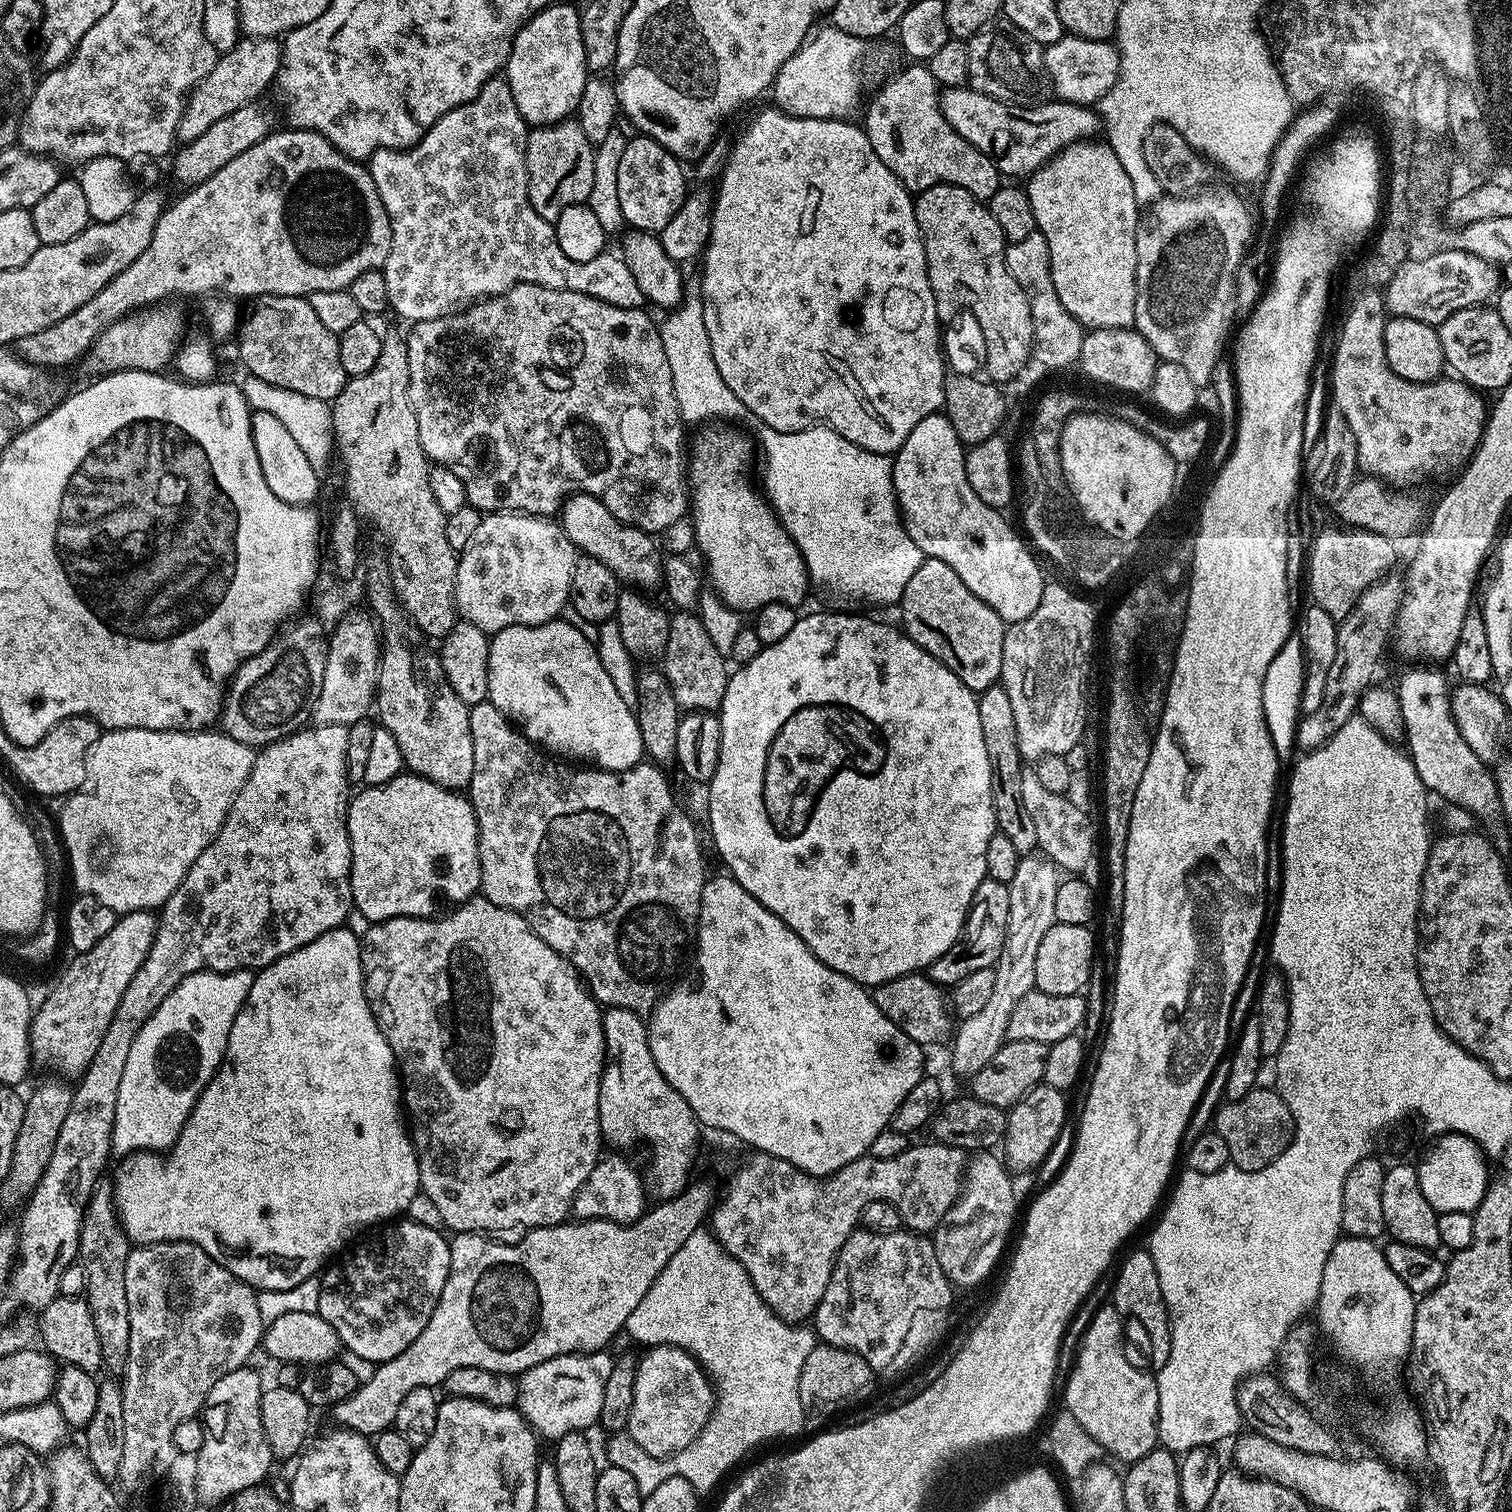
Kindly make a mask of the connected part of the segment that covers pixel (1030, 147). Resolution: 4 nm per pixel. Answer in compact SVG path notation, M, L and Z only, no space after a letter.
M967 86L945 88L940 93L940 109L946 122L950 122L950 126L970 142L970 146L989 156L1004 178L1027 178L1047 160L1053 160L1066 146L1095 137L1096 131L1101 131L1102 121L1091 107L1052 103L1041 102L1035 106L1007 104Z

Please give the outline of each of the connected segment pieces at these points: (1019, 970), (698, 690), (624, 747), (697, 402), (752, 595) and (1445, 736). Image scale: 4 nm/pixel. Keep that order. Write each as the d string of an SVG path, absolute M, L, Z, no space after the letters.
M1043 854L1021 855L1018 871L1014 873L1014 878L1007 885L1010 890L1010 918L1006 922L1006 938L1002 942L1002 954L996 959L994 965L996 970L994 991L990 994L986 1007L979 1014L970 1014L970 1018L959 1021L950 1040L952 1068L958 1075L965 1076L965 1078L976 1076L978 1070L982 1070L982 1066L986 1066L986 1062L990 1062L990 1058L994 1058L994 1054L998 1054L998 1050L1008 1040L1010 1018L1014 1014L1018 1002L1022 1002L1022 998L1026 998L1026 994L1030 994L1036 988L1034 962L1038 962L1038 945L1042 943L1042 937L1046 934L1046 930L1050 930L1050 926L1056 923L1054 897L1058 895L1061 879L1061 873L1047 856Z
M688 610L677 611L675 615L670 619L670 634L666 638L662 657L664 676L674 690L678 706L684 712L715 713L726 694L730 675L730 668L724 665L725 653L720 652L718 646L714 646L699 615Z
M563 618L548 620L545 624L535 624L534 626L522 626L521 624L510 626L509 628L503 628L501 632L495 633L491 637L488 645L488 700L508 721L524 733L527 740L532 741L541 749L563 758L565 761L579 762L581 765L591 766L606 772L625 772L645 759L642 730L638 730L634 709L626 706L626 702L622 702L618 690L614 690L614 682L610 682L610 678L606 675L606 669L602 667L602 662L596 653L595 643L587 640L579 630L572 624L567 624Z
M685 295L665 316L668 317L664 321L661 319L658 324L662 350L666 350L670 378L674 378L674 398L678 402L678 410L685 425L700 426L712 421L732 422L736 416L738 401L734 390L730 390L730 386L722 382L722 374L718 374L714 353L710 351L710 334L706 334L704 306L699 295Z
M704 426L699 429L700 437L696 441L691 441L690 444L690 459L686 464L686 479L690 485L690 523L692 526L692 535L694 537L695 547L700 547L700 552L704 555L704 560L708 563L708 576L706 572L706 580L710 583L711 591L715 592L720 597L720 601L726 606L735 608L741 614L755 613L761 608L765 608L767 604L791 604L793 606L800 606L800 603L808 596L808 588L810 589L810 581L808 578L808 571L804 565L802 554L798 550L798 546L790 538L788 531L782 526L782 522L776 517L776 511L773 510L772 505L768 503L767 499L759 491L748 485L748 480L744 477L744 471L748 468L748 459L752 456L752 444L740 432L735 432L732 426Z
M1439 667L1408 668L1400 676L1400 684L1395 685L1398 702L1402 706L1402 722L1406 737L1406 751L1412 757L1414 770L1418 770L1418 778L1422 778L1425 788L1433 797L1441 796L1441 801L1462 806L1472 817L1484 820L1497 819L1501 815L1498 787L1495 785L1493 769L1466 746L1466 738L1458 730L1458 722L1454 722L1452 713L1452 692L1448 680L1439 672Z

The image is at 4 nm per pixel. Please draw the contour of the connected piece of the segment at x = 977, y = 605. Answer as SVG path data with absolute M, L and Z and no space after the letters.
M926 558L920 563L918 570L914 570L914 578L906 582L898 611L904 619L902 628L906 635L945 664L970 691L982 693L999 681L1005 622L978 594L970 594L966 582L962 582L946 562Z

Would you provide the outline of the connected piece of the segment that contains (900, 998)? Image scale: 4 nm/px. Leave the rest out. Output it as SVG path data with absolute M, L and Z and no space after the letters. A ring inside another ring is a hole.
M913 974L894 978L890 982L880 984L871 989L872 1000L911 1040L921 1045L936 1044L939 1040L947 1041L954 1032L954 1016L950 1011L950 1000L945 989L934 983L927 974ZM953 1020L953 1024L952 1024Z

